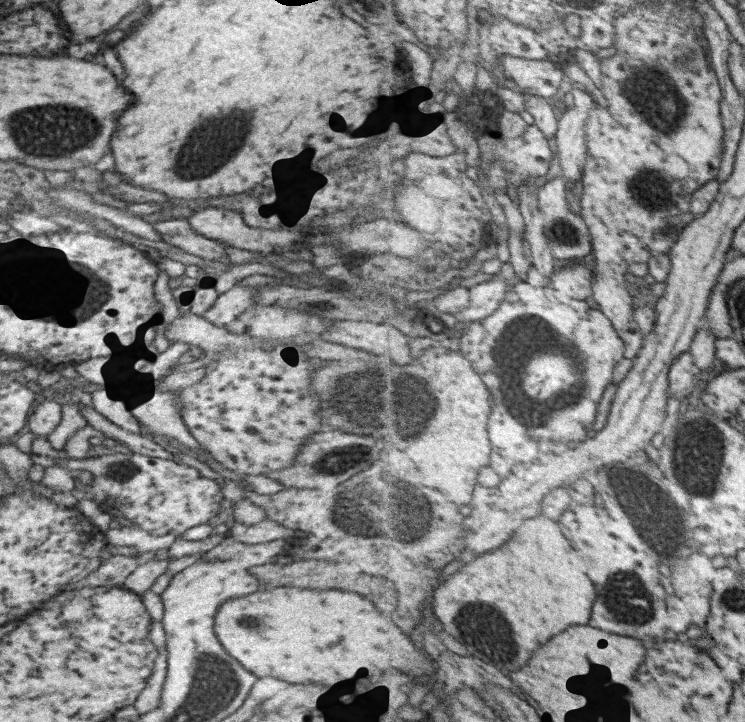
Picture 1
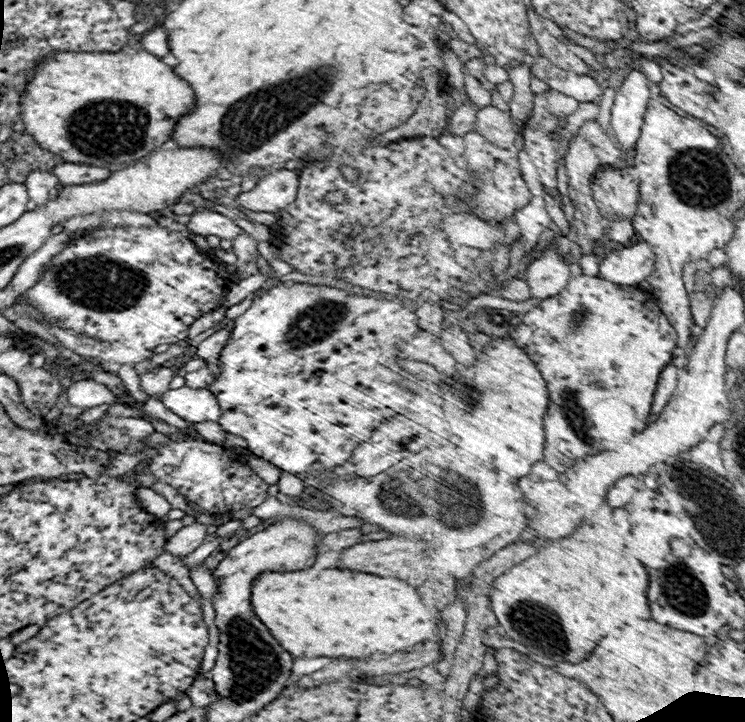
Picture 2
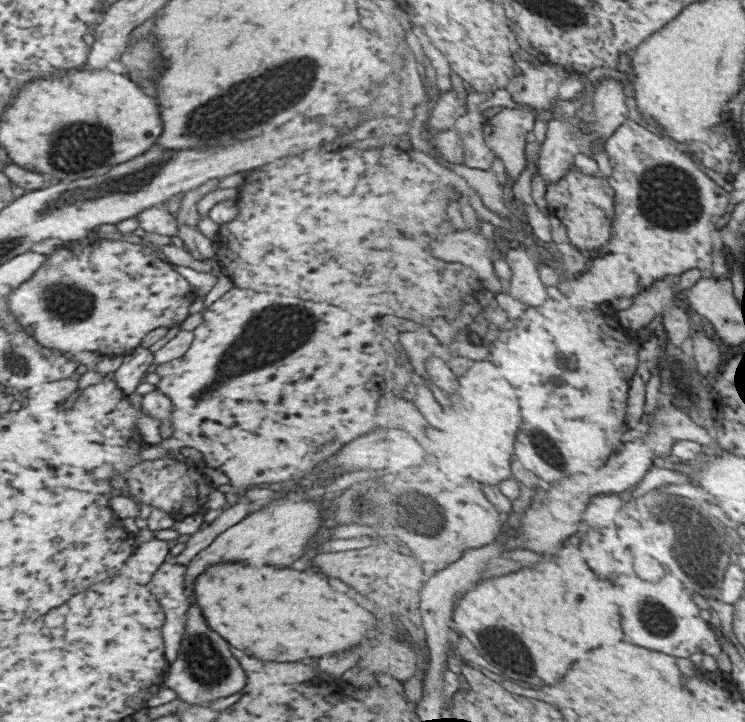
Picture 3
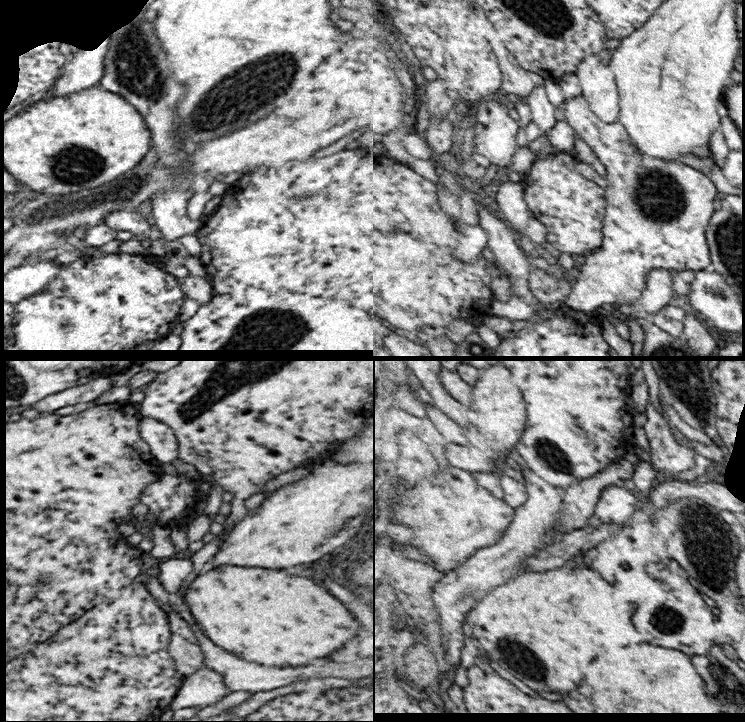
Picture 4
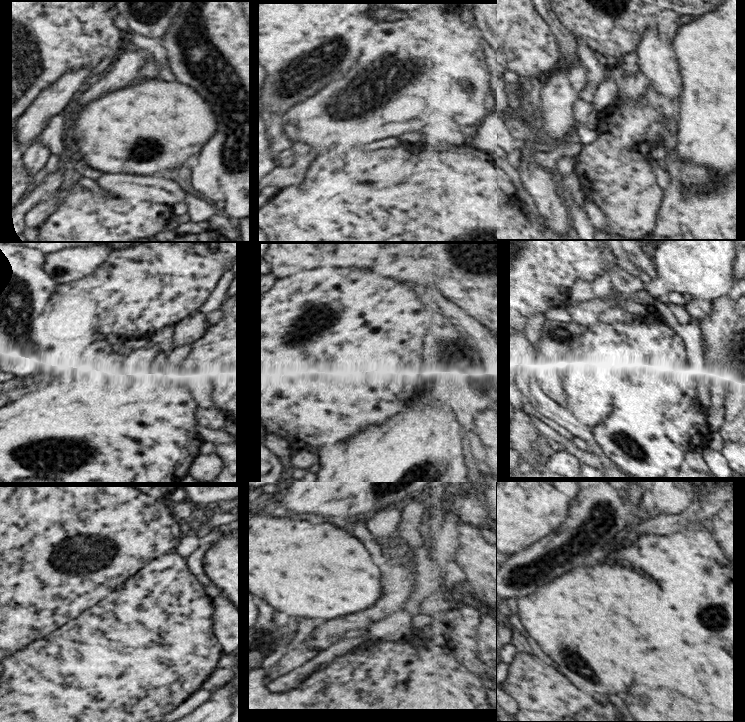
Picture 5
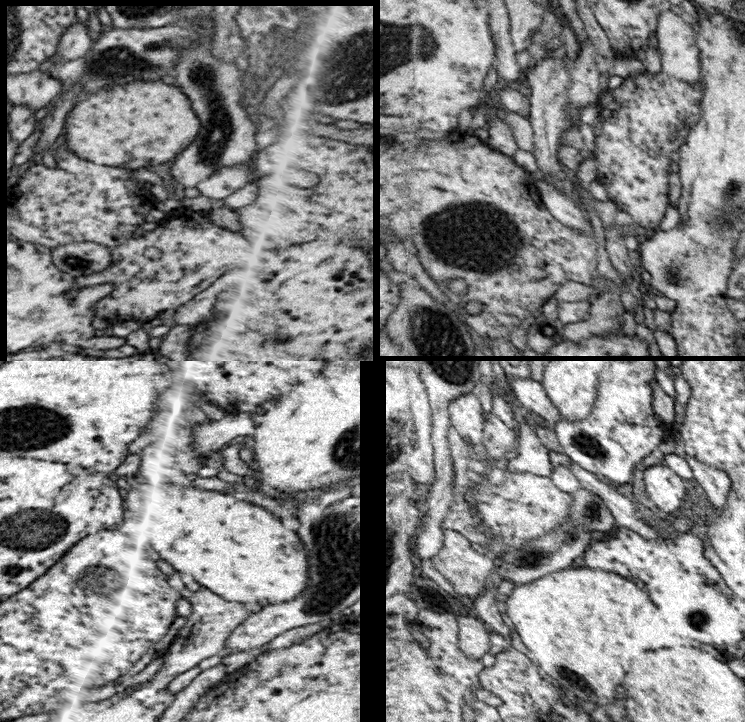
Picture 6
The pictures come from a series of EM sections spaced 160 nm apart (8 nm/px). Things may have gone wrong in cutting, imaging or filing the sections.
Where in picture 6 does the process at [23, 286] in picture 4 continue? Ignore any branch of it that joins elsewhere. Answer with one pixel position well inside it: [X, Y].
[82, 259]

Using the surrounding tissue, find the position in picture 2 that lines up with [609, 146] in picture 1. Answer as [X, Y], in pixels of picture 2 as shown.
[649, 132]

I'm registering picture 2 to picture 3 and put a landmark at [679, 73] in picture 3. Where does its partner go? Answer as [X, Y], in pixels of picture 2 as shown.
[719, 58]

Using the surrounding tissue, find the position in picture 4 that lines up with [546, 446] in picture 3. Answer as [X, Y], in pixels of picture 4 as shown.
[539, 443]

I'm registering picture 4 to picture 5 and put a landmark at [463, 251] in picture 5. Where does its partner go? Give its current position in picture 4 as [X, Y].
[399, 267]

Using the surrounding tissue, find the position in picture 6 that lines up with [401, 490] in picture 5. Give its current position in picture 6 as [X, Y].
[344, 486]

